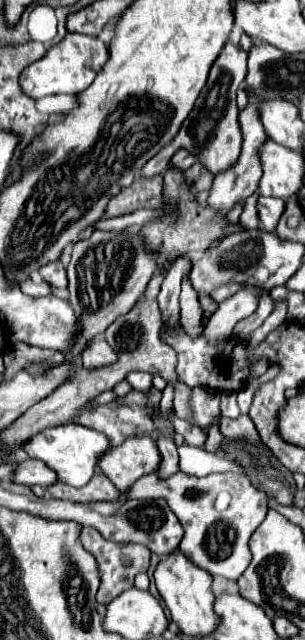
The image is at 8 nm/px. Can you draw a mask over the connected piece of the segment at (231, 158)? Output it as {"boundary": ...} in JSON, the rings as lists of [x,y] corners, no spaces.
{"boundary":[[[224,46],[224,50],[220,52],[220,56],[216,58],[216,62],[212,64],[212,70],[208,74],[208,82],[204,86],[204,90],[200,92],[194,110],[188,114],[186,122],[182,124],[178,136],[166,144],[154,158],[150,158],[146,162],[146,166],[142,168],[142,174],[150,176],[150,174],[164,174],[168,168],[170,158],[180,150],[188,150],[192,156],[198,158],[198,162],[212,174],[220,174],[228,168],[232,168],[238,162],[240,150],[242,150],[242,132],[240,132],[240,124],[238,124],[238,106],[236,106],[236,92],[240,88],[240,84],[246,78],[246,58],[248,54],[238,48],[238,46]]]}

